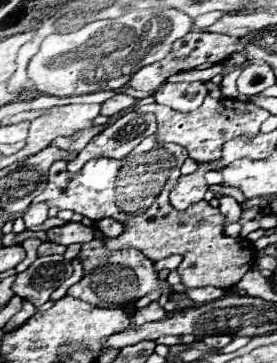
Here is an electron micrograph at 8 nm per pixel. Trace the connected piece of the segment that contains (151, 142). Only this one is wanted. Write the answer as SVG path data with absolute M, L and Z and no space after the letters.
M155 134L135 146L135 150L127 154L127 158L95 158L87 162L79 172L67 172L67 162L59 160L49 170L47 188L35 198L33 204L47 202L49 206L57 206L61 210L69 208L92 221L102 219L102 212L107 212L109 218L125 224L125 232L119 238L109 240L107 248L131 244L153 262L171 255L183 256L177 272L185 288L217 286L229 290L245 276L245 272L255 266L257 250L253 242L245 238L225 236L225 216L209 202L193 204L183 212L171 206L169 192L177 184L181 176L179 168L185 160L187 150L183 150L179 144L159 142Z

